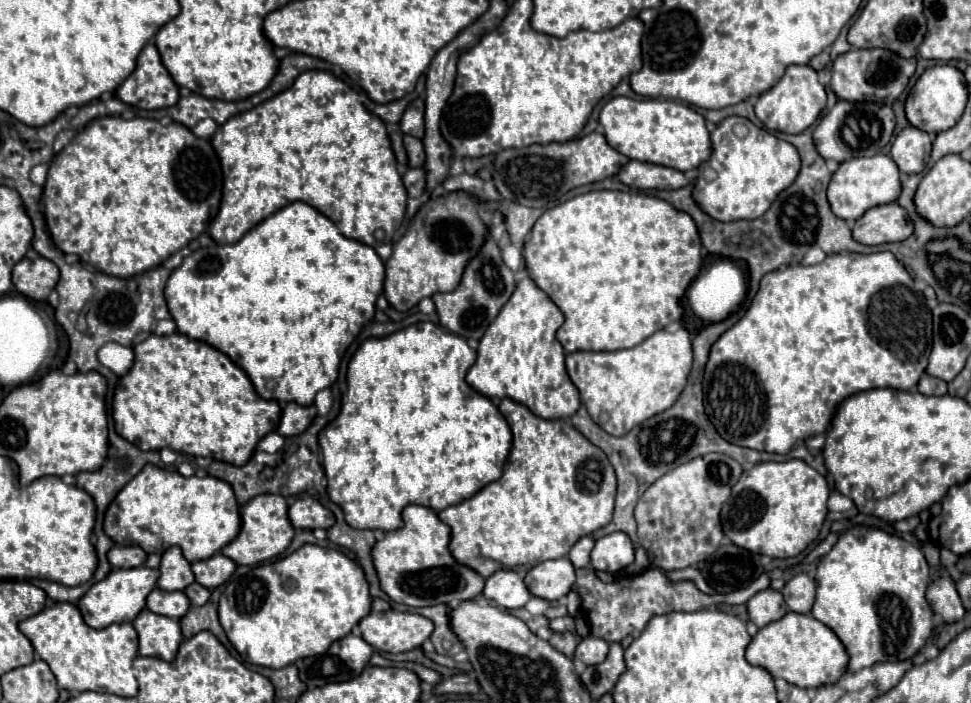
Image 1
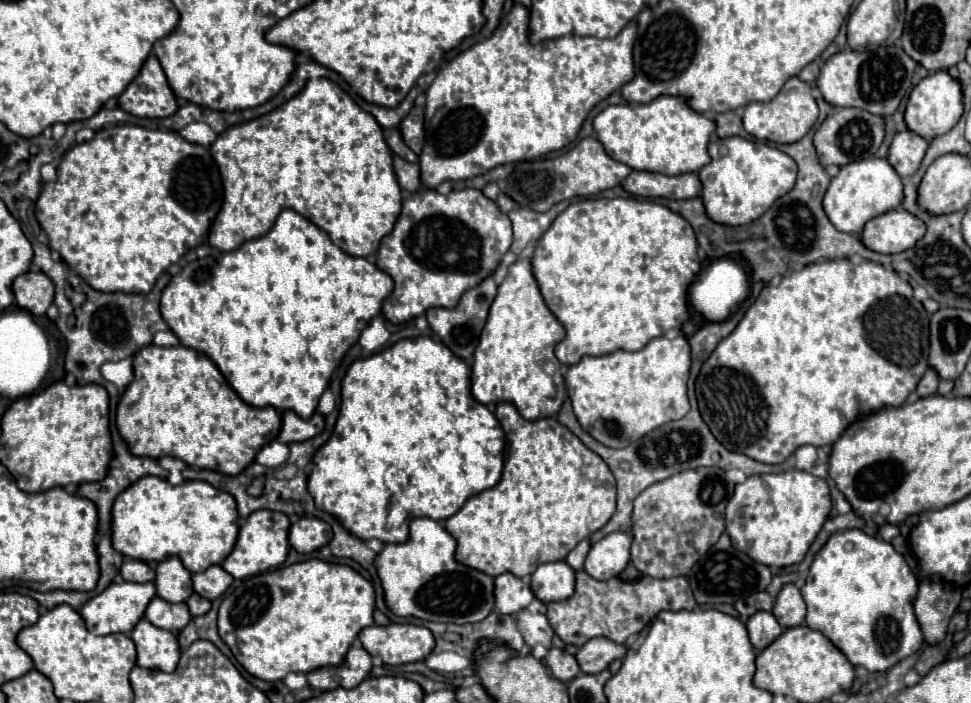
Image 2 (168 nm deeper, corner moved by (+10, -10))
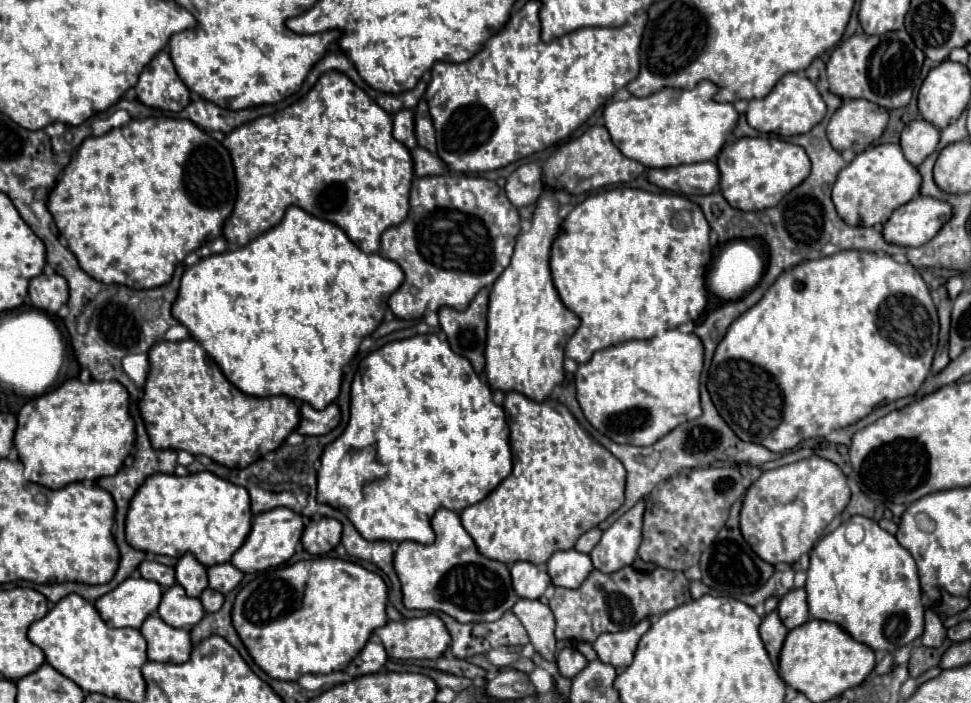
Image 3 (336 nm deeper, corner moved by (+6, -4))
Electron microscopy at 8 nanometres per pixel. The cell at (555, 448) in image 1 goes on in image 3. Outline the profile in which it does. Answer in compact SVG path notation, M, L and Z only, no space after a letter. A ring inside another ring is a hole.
M507 392L503 408L511 430L513 472L485 500L465 508L459 518L485 558L499 560L507 566L521 560L545 564L553 552L571 550L581 534L601 524L623 504L625 468L607 448L593 442L573 414L557 400L533 402L519 392Z

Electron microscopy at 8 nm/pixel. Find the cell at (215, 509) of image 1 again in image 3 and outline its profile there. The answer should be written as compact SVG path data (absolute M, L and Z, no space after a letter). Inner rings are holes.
M197 472L185 478L175 474L153 474L149 476L141 488L137 488L129 512L125 518L125 538L137 550L151 552L151 554L167 554L179 558L185 552L191 552L203 566L215 566L229 562L233 552L245 542L245 536L251 528L251 508L249 508L249 494L243 486L231 484L211 472Z

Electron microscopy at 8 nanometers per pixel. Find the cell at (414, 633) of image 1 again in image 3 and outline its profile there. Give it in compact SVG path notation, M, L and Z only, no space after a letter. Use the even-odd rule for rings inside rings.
M427 614L401 622L387 622L377 628L381 644L389 658L395 660L421 660L439 658L451 642L451 636L439 616Z

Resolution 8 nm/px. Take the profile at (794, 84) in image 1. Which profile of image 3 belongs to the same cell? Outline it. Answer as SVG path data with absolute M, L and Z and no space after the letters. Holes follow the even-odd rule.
M801 72L785 74L773 92L761 100L751 100L747 108L747 122L759 132L765 134L777 134L781 138L789 138L795 134L809 132L815 124L819 124L825 116L825 102L821 94L817 92L815 84Z

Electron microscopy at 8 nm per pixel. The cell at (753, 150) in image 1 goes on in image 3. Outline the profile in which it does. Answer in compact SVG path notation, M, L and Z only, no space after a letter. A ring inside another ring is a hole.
M739 138L723 146L717 156L721 172L719 188L725 200L743 212L755 212L775 206L787 192L801 184L809 174L809 158L801 146L779 138Z

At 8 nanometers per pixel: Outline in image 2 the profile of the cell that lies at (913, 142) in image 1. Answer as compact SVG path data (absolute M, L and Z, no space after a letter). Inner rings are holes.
M911 130L899 132L899 134L895 134L895 138L891 142L889 162L901 178L913 176L925 156L927 146L929 146L929 142L923 136L915 134Z

